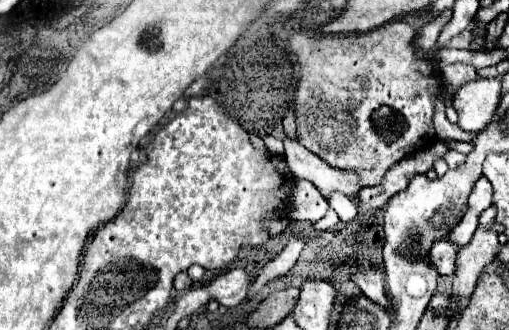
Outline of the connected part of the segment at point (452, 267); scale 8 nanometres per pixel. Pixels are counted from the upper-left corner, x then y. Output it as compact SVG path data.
M438 240L432 250L430 250L430 258L432 264L438 268L440 274L448 274L452 276L456 272L456 256L458 256L460 246L452 240Z

